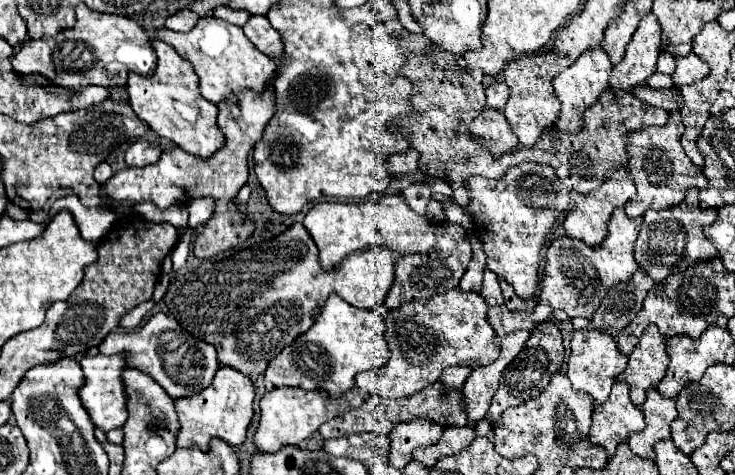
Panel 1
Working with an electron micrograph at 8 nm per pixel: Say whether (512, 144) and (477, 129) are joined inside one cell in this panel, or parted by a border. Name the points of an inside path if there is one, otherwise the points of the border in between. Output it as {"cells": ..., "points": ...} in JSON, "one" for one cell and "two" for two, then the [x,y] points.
{"cells":"one","points":[[503,128]]}

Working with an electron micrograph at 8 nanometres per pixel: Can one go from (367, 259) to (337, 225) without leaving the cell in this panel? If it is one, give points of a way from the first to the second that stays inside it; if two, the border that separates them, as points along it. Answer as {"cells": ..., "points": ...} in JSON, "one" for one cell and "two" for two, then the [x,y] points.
{"cells":"two","points":[[302,223],[318,247],[320,266],[324,272],[335,272],[349,255],[360,250],[389,248],[395,252]]}

